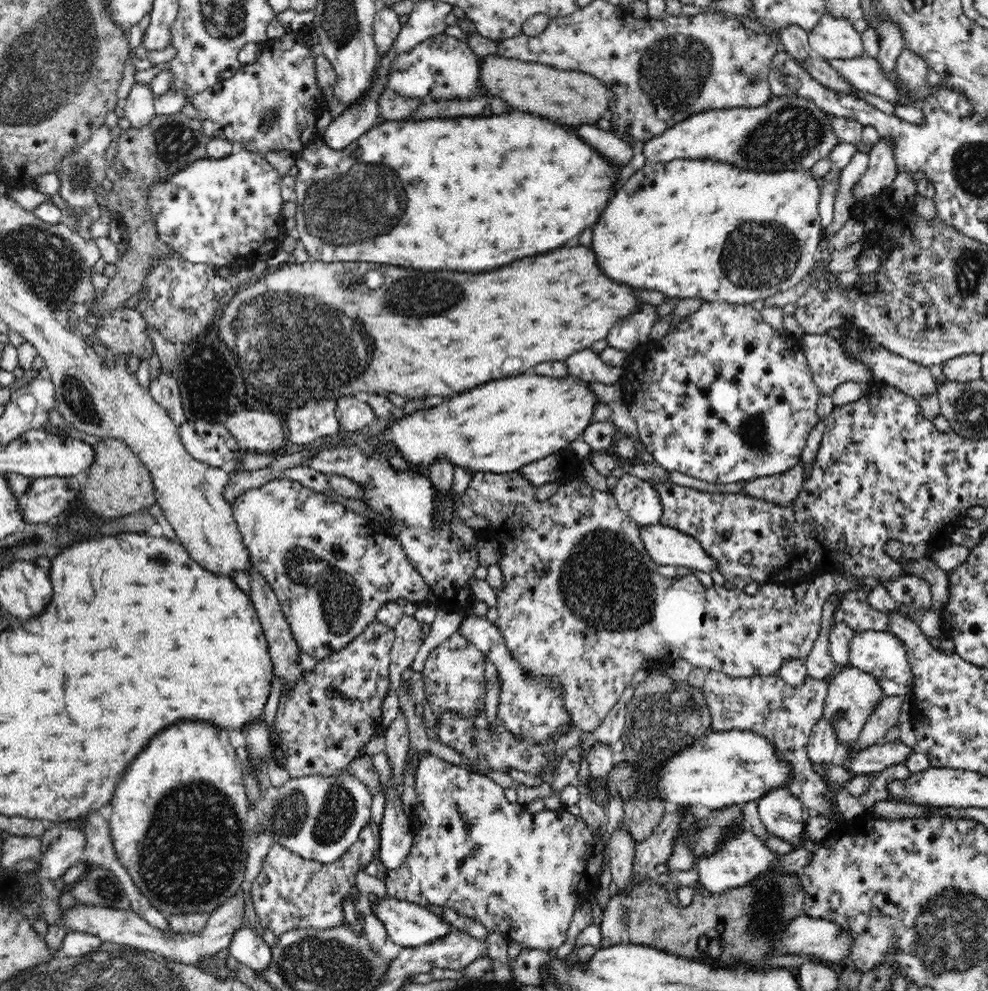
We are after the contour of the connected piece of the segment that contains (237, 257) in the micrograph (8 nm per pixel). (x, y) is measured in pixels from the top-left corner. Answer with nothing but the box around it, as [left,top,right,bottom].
[148,148,286,268]

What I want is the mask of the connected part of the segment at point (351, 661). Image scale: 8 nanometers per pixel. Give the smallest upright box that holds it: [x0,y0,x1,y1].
[271,620,395,778]

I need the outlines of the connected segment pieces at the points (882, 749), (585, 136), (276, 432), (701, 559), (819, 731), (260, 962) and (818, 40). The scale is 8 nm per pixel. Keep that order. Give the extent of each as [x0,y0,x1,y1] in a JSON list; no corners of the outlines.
[[842,741,914,775],[578,125,634,168],[224,409,289,453],[640,524,718,572],[807,717,838,765],[228,924,271,973],[808,13,863,61]]

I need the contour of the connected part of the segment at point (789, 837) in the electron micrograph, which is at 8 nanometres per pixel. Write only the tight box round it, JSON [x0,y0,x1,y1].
[757,787,816,851]

